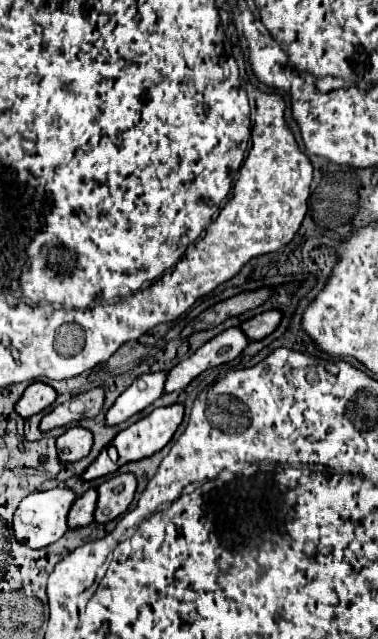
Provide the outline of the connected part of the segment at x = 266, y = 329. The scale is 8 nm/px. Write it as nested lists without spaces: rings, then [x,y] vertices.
[[[269,310],[269,312],[263,312],[263,314],[243,322],[239,328],[249,338],[249,342],[257,342],[257,340],[263,340],[265,336],[269,336],[277,328],[279,320],[281,320],[281,312]]]

